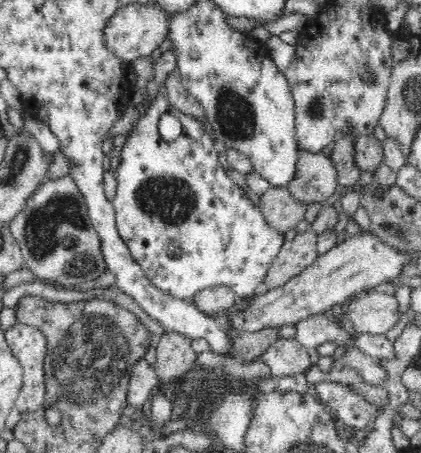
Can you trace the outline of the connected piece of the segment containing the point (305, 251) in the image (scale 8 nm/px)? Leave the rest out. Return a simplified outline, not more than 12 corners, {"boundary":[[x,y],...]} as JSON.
{"boundary":[[312,229],[283,243],[261,286],[283,286],[316,259]]}

